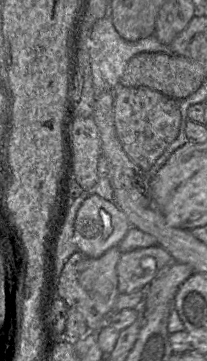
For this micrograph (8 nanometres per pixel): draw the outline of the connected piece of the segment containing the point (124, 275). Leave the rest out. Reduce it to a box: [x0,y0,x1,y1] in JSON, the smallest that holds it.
[117,244,172,292]

